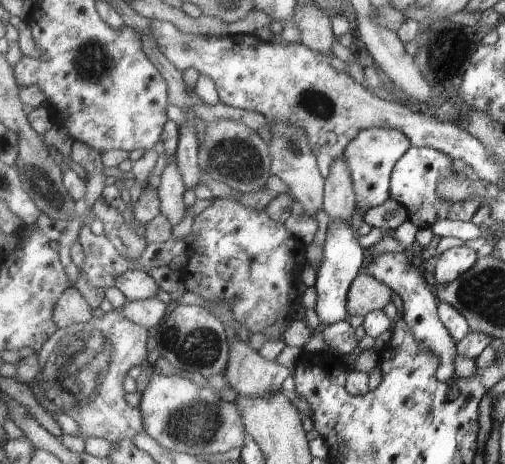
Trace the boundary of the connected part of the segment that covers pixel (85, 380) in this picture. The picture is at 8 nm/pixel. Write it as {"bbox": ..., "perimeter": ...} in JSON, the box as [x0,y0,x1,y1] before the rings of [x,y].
{"bbox":[34,306,151,444],"perimeter":[[[124,306],[105,312],[102,317],[92,317],[88,322],[73,323],[55,330],[38,351],[42,367],[34,377],[34,391],[44,409],[70,415],[81,427],[80,437],[103,438],[114,444],[123,440],[133,441],[135,435],[146,432],[140,407],[129,406],[125,400],[123,381],[131,367],[147,360],[147,338],[151,333],[126,318],[123,310]]]}

